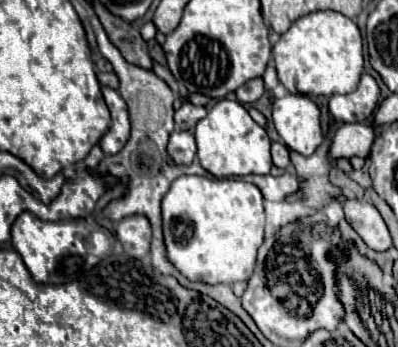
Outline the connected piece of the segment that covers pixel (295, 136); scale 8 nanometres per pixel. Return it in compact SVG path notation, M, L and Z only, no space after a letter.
M287 94L273 102L273 122L283 142L303 154L311 156L323 142L319 108L303 94Z

